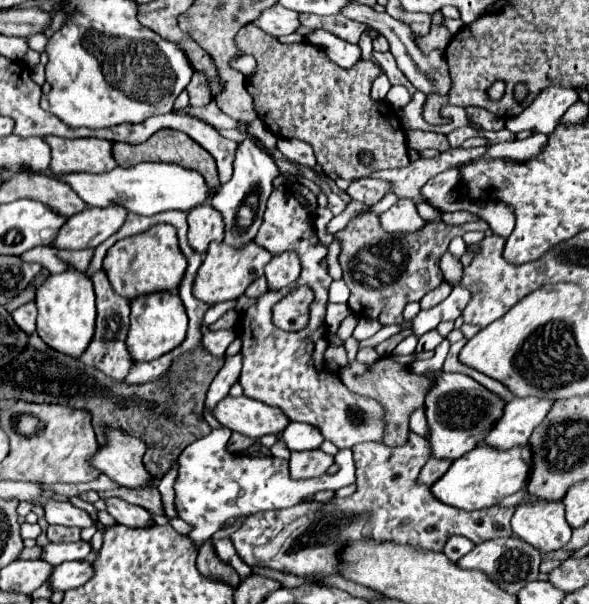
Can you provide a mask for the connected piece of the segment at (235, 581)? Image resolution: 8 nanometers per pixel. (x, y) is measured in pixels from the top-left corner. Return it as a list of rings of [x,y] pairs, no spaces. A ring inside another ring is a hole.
[[[205,544],[203,550],[199,550],[199,556],[197,556],[197,570],[203,572],[203,576],[211,578],[211,580],[217,580],[217,582],[225,582],[233,588],[239,586],[241,578],[239,574],[233,572],[233,568],[229,564],[223,564],[215,554],[213,554],[213,544]]]

